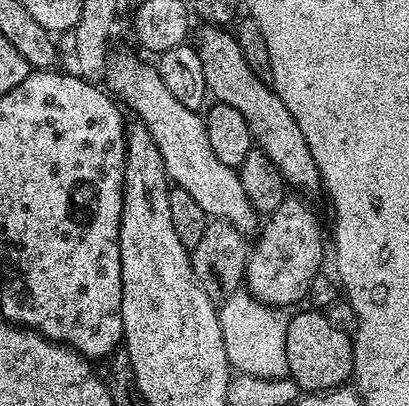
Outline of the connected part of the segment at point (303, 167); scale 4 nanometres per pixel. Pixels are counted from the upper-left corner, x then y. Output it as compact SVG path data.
M210 25L200 28L199 40L194 40L193 46L201 57L201 69L205 73L210 98L216 103L233 105L233 109L245 117L245 125L249 125L254 146L263 150L269 161L281 169L288 188L299 193L318 192L321 180L313 153L309 153L309 144L305 142L297 121L293 121L293 113L285 109L285 101L281 101L279 92L274 86L263 83L261 77L257 77L257 73L245 65L245 57L241 57L241 49L230 30Z

